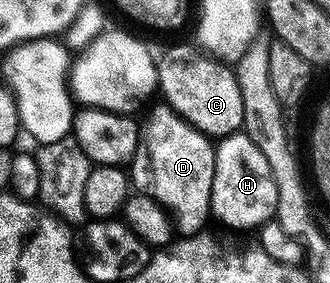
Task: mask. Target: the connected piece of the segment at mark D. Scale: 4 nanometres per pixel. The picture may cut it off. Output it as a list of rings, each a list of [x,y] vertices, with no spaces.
[[[164,102],[149,114],[148,120],[148,128],[146,124],[142,132],[143,147],[148,147],[147,195],[164,209],[181,237],[194,236],[210,220],[210,194],[216,161],[213,141],[193,124],[187,124]]]

